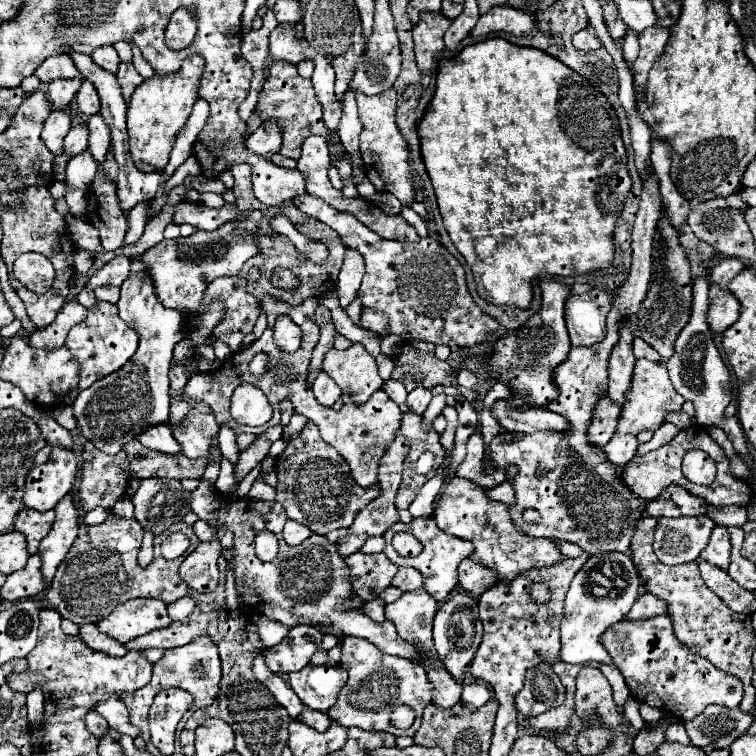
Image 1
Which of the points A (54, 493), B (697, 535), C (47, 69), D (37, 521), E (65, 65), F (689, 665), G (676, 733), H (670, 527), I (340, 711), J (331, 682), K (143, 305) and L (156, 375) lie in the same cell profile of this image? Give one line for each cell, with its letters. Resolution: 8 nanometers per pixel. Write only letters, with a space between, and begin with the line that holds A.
A
B H
C E
D
F
G
I
J
K L

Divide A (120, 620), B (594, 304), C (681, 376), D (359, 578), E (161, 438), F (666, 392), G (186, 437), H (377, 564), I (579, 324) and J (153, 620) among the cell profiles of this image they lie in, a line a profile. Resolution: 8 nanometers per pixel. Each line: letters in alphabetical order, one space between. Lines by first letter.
A J
B I
C
D H
E
F
G

